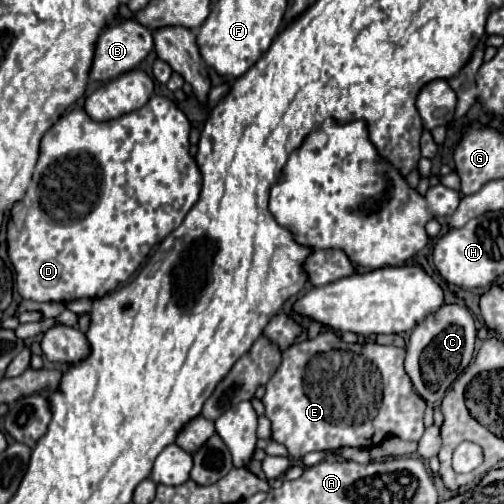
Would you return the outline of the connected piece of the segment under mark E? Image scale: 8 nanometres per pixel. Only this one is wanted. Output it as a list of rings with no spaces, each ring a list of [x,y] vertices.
[[[323,330],[317,338],[293,344],[283,352],[281,364],[267,382],[267,392],[261,398],[265,416],[271,420],[271,440],[283,444],[295,460],[313,450],[377,446],[389,436],[419,440],[423,436],[423,412],[427,404],[413,392],[411,380],[403,370],[403,358],[403,348],[347,344],[333,330]]]

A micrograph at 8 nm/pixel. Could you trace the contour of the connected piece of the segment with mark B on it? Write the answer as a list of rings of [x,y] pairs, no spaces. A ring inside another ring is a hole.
[[[123,20],[115,26],[109,26],[103,30],[103,34],[97,40],[97,48],[95,48],[95,60],[93,60],[93,68],[91,68],[91,78],[93,80],[113,80],[115,76],[133,70],[137,64],[141,64],[145,60],[145,56],[153,50],[153,36],[151,30],[135,20]]]

